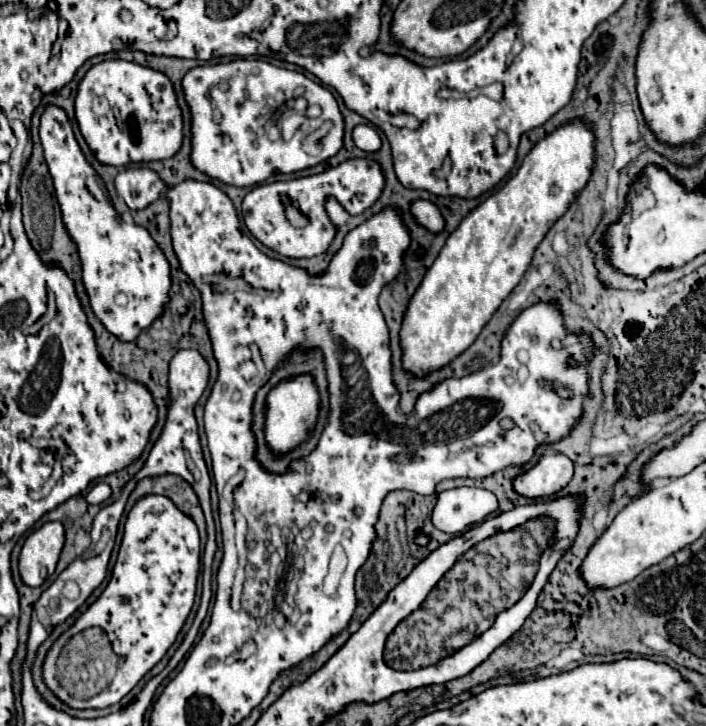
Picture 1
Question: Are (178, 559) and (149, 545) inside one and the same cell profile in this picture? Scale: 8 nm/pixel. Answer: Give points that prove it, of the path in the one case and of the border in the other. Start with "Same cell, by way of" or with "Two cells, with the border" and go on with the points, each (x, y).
Same cell, by way of (163, 552)

